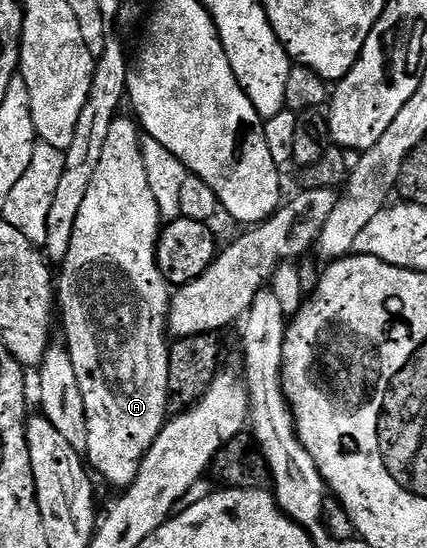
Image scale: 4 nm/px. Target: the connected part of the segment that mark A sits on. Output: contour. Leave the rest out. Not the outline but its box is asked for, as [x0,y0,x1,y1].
[58,116,173,491]

